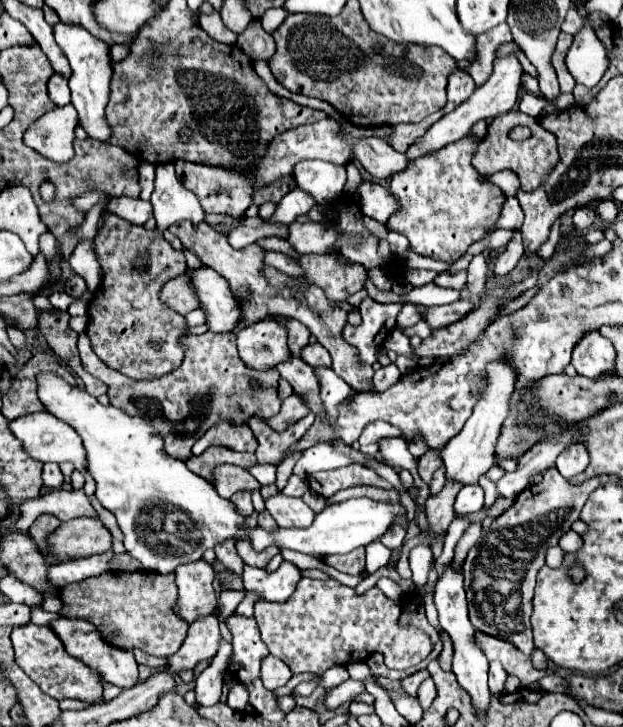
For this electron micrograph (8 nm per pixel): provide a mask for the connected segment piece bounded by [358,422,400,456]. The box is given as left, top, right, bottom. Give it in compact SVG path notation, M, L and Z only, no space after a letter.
M374 422L374 424L368 424L358 440L360 444L360 450L368 456L374 456L378 452L378 440L384 438L384 436L400 436L398 428L386 424L386 422Z

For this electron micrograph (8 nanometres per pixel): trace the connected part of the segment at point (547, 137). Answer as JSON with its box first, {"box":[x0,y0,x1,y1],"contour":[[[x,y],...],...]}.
{"box":[474,122,558,190],"contour":[[[534,122],[532,126],[534,126],[532,130],[536,130],[536,134],[526,142],[514,142],[508,136],[508,132],[496,132],[494,146],[480,146],[480,158],[474,158],[474,164],[480,168],[480,172],[490,176],[500,170],[512,170],[520,176],[524,190],[540,188],[542,180],[554,170],[554,166],[558,162],[558,144],[556,144],[556,136],[552,132],[548,132],[540,122]]]}

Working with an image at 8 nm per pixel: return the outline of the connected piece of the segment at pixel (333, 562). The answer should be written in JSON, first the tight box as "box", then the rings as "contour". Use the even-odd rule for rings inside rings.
{"box":[330,548,364,574],"contour":[[[356,548],[342,556],[330,556],[330,566],[344,572],[344,574],[362,574],[364,572],[364,548]]]}

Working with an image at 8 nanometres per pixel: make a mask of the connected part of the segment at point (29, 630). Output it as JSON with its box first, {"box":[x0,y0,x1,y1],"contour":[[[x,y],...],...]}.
{"box":[12,622,102,704],"contour":[[[32,622],[18,626],[12,632],[12,644],[16,652],[16,664],[24,672],[28,672],[30,678],[40,686],[40,690],[48,696],[56,700],[78,698],[90,704],[102,702],[102,678],[92,668],[66,654],[62,640],[56,636],[56,632],[50,632],[50,626],[36,626]]]}

